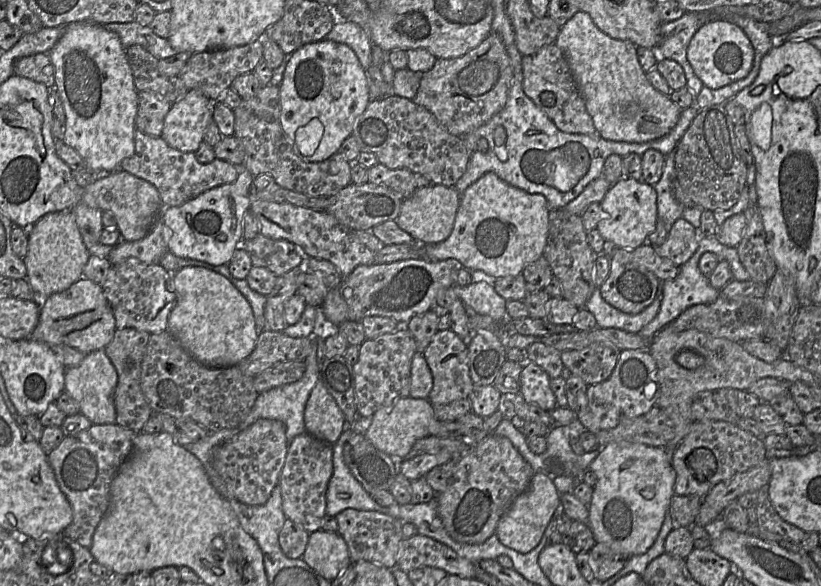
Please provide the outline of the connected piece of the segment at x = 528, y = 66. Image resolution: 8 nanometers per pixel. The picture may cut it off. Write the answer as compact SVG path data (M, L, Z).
M556 43L542 47L532 55L523 56L523 91L562 132L569 134L595 134L593 121L575 84L569 65Z

